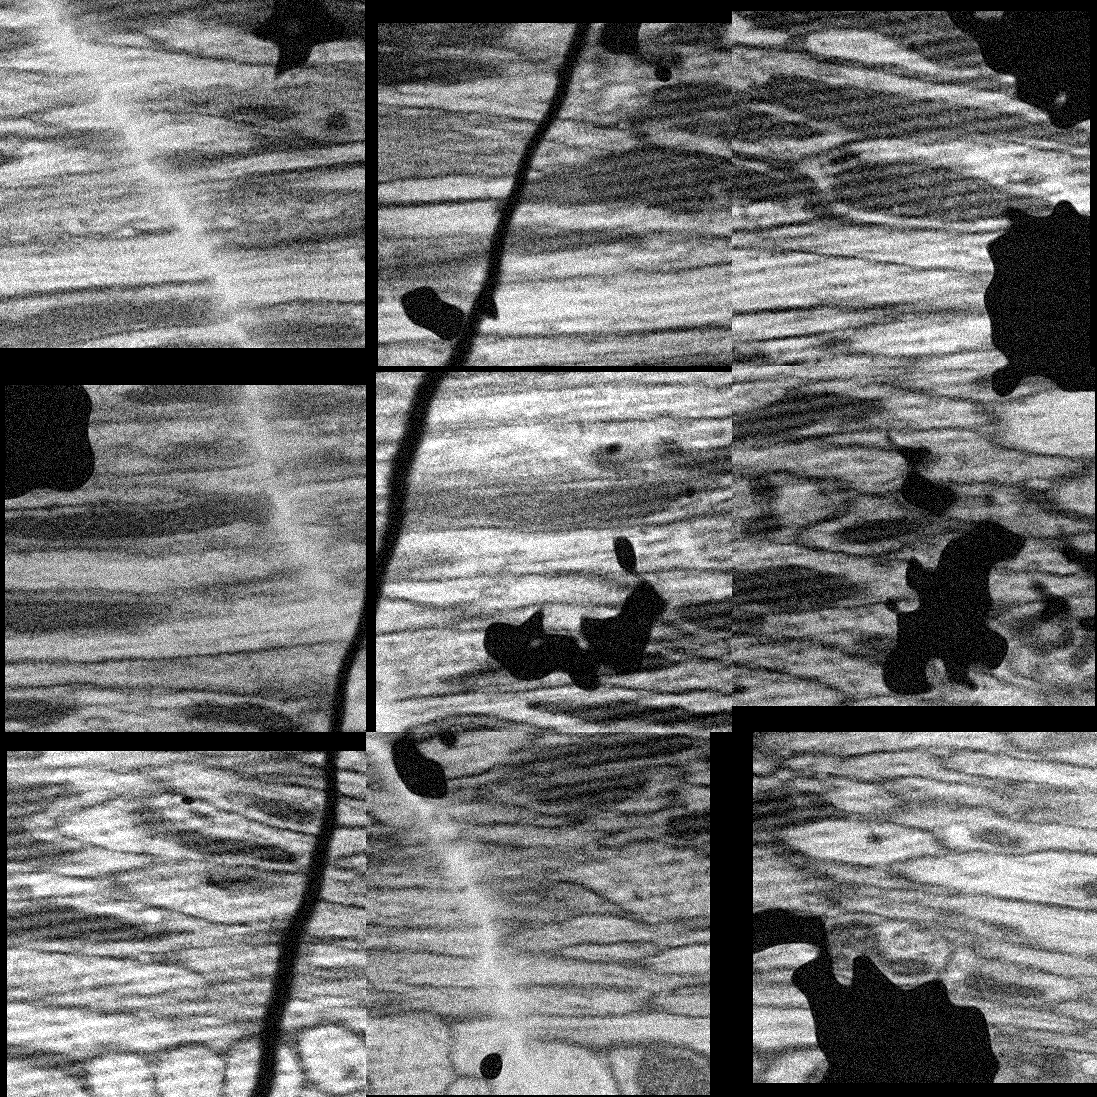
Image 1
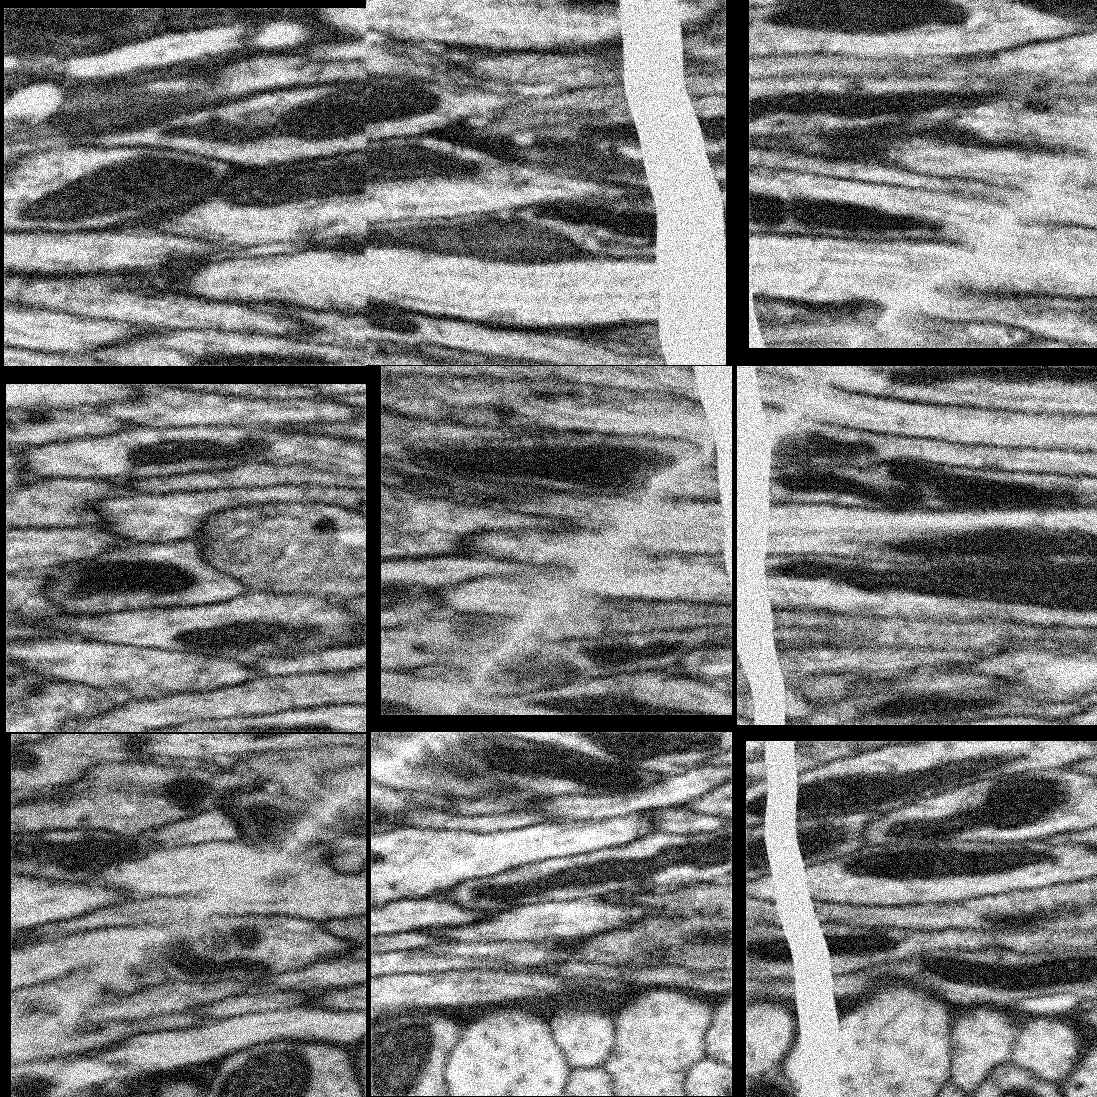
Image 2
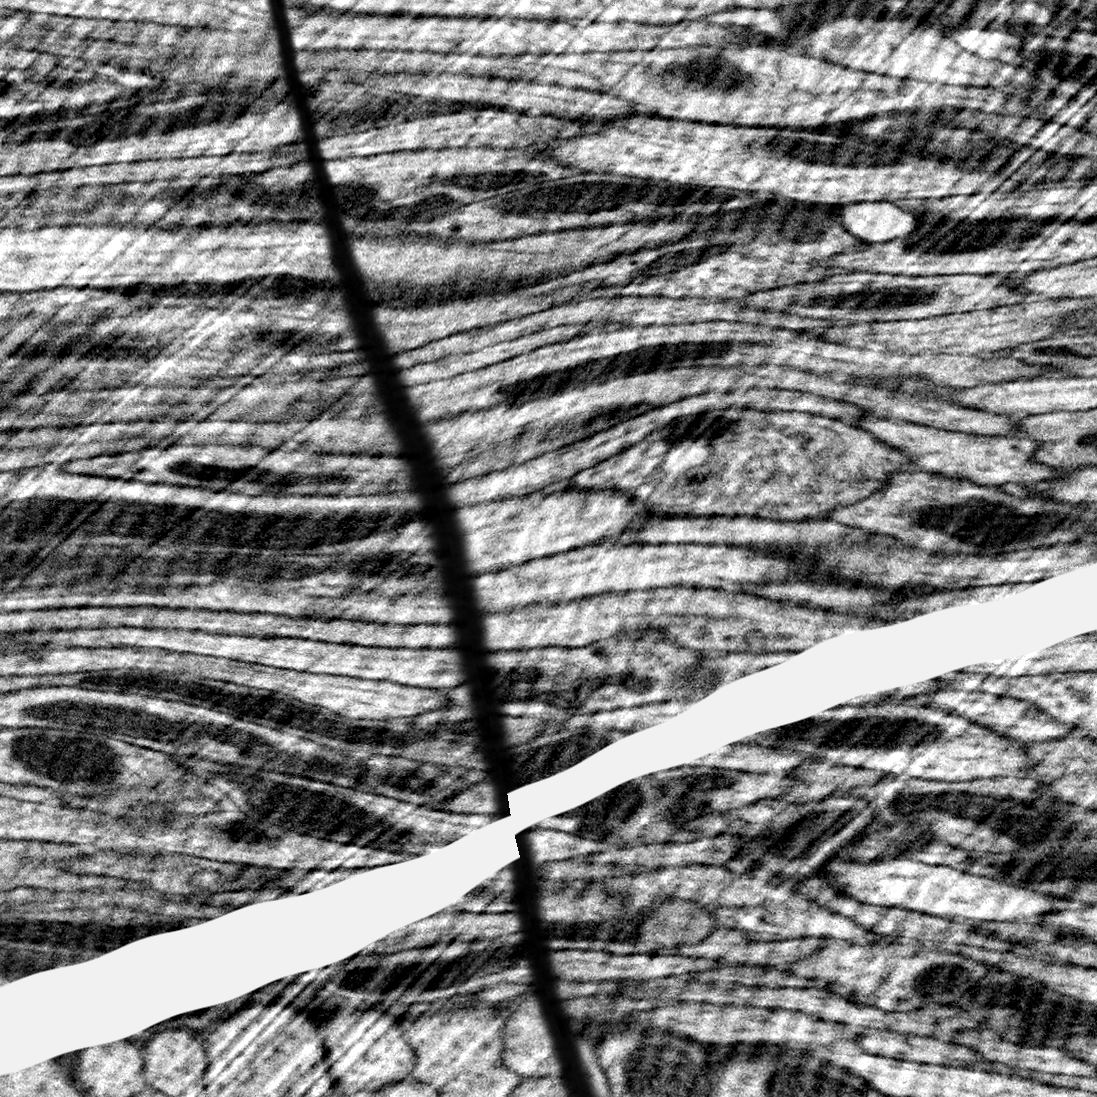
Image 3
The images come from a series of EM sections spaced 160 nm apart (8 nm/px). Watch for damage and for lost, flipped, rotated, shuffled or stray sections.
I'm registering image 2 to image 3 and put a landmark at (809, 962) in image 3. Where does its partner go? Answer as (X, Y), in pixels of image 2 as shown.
(278, 932)

